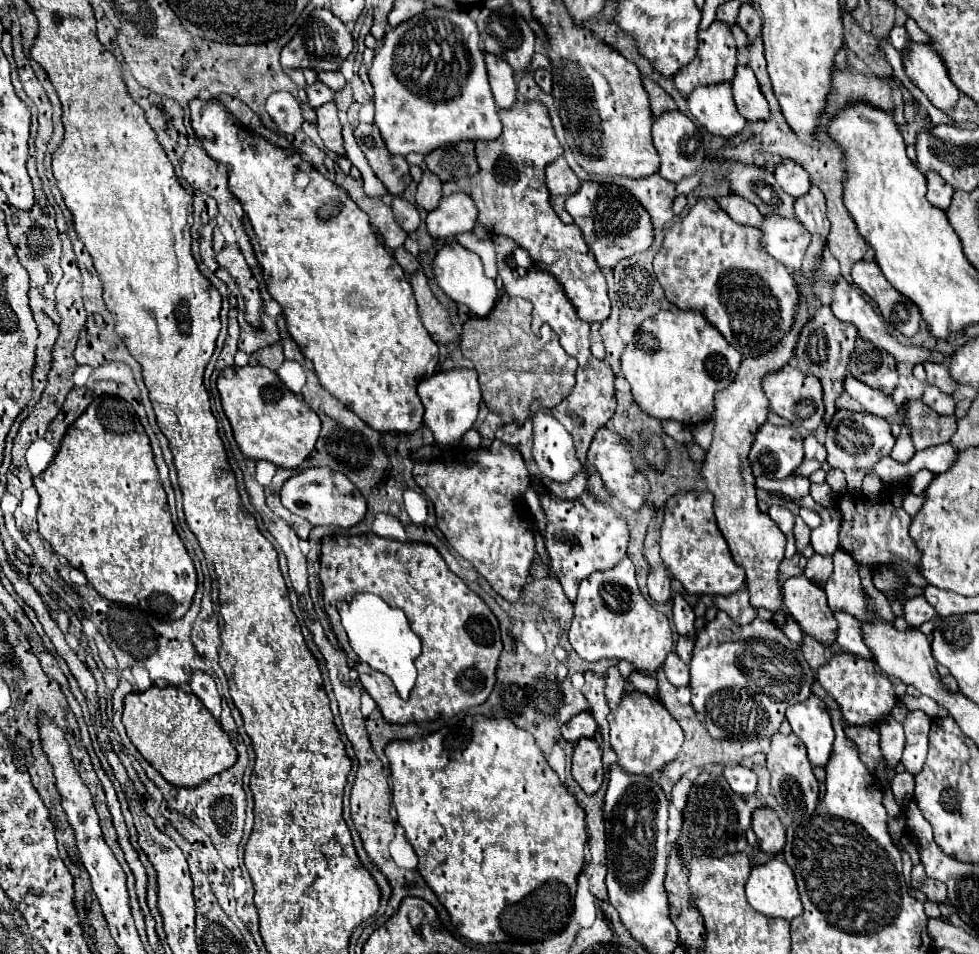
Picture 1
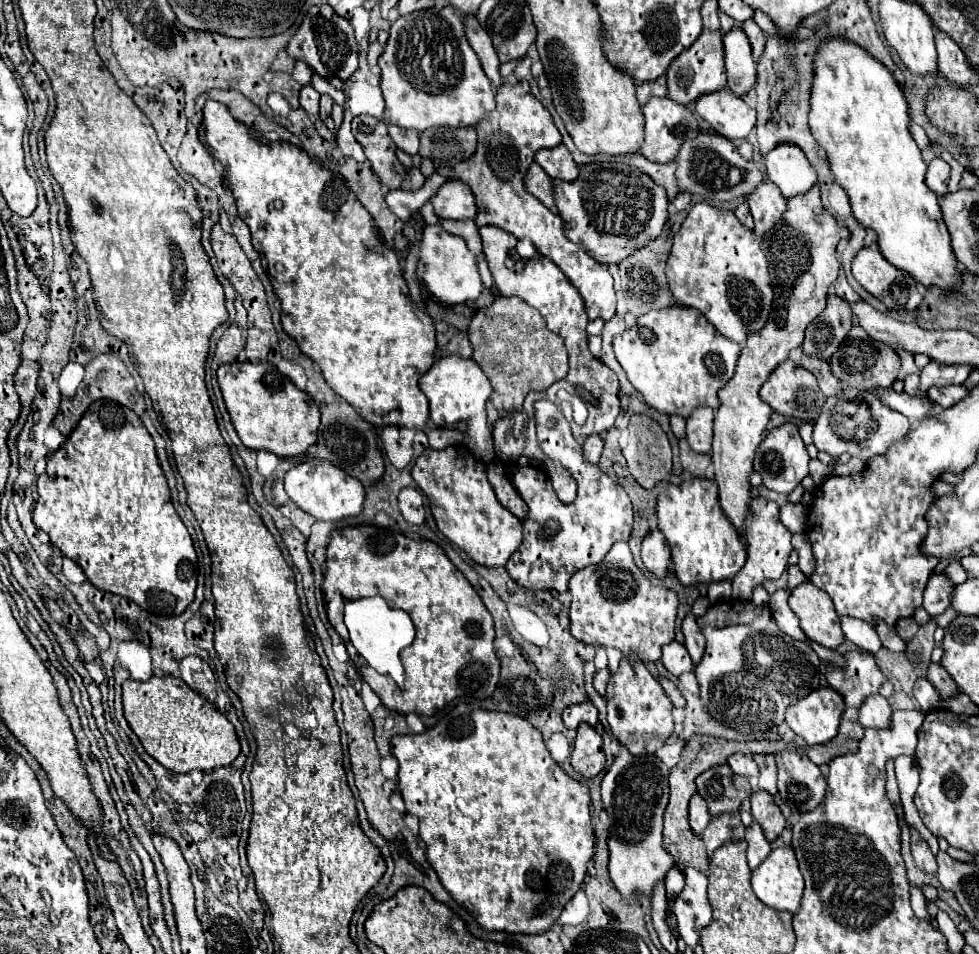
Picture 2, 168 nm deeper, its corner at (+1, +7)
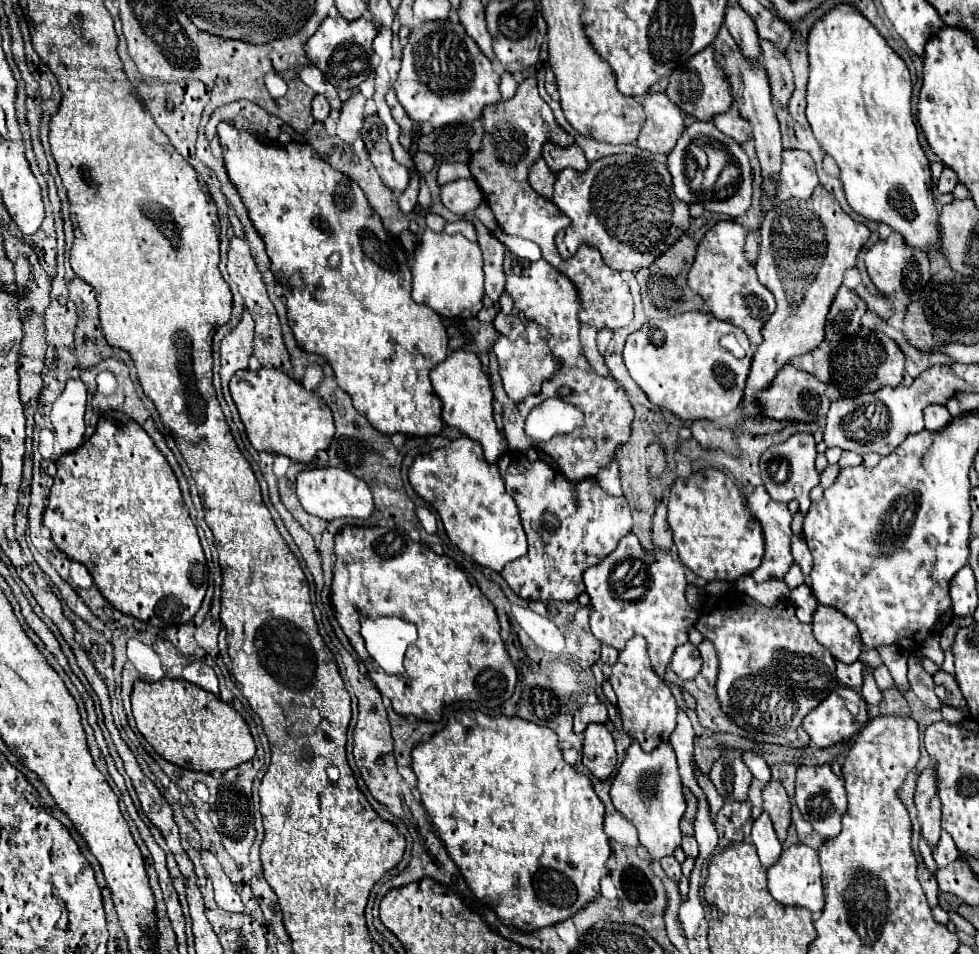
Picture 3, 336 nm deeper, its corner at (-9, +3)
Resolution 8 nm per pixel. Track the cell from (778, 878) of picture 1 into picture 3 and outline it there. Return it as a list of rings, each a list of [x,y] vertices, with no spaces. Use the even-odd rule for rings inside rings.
[[[802,843],[788,847],[780,859],[768,869],[768,891],[784,907],[804,907],[808,911],[822,911],[824,893],[822,893],[822,875],[818,853]]]

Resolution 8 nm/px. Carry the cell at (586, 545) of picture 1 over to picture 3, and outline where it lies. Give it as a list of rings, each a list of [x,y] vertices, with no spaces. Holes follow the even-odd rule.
[[[506,451],[498,459],[498,467],[500,467],[500,475],[506,481],[506,491],[514,497],[514,501],[518,505],[522,525],[528,535],[528,553],[524,557],[508,563],[500,575],[506,579],[510,589],[516,595],[520,595],[522,599],[574,601],[584,591],[582,573],[588,567],[598,565],[604,557],[608,557],[616,549],[618,541],[624,535],[632,533],[632,509],[628,505],[628,499],[624,495],[620,495],[620,497],[608,495],[606,491],[602,491],[602,487],[598,485],[598,481],[594,477],[584,479],[582,483],[578,483],[576,489],[572,489],[566,483],[566,479],[562,479],[562,473],[558,469],[552,469],[544,461],[530,463],[524,453],[516,453],[516,451]]]

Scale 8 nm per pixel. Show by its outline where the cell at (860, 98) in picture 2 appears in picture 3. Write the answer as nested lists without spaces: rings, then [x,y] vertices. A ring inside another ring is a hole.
[[[838,5],[826,13],[808,35],[810,83],[808,83],[808,123],[822,145],[838,163],[850,207],[866,219],[890,225],[904,237],[910,249],[940,251],[938,211],[934,205],[934,187],[930,161],[918,141],[918,129],[912,119],[912,81],[906,63],[886,45],[880,33],[850,5]]]

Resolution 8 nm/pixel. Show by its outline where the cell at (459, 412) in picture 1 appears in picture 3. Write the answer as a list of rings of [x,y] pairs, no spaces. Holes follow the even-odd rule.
[[[452,351],[446,361],[442,361],[430,373],[432,387],[442,401],[442,421],[450,427],[460,429],[466,437],[478,441],[484,449],[484,457],[488,463],[496,463],[502,453],[508,449],[507,441],[496,429],[494,411],[492,411],[492,385],[490,377],[482,371],[482,363],[476,353],[470,351]]]

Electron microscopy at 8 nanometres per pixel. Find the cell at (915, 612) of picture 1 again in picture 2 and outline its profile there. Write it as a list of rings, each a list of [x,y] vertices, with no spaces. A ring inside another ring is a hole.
[[[946,571],[932,575],[932,579],[928,581],[926,589],[924,589],[924,609],[936,617],[942,615],[950,603],[952,603],[952,587],[956,587],[956,583],[952,583],[946,575]]]

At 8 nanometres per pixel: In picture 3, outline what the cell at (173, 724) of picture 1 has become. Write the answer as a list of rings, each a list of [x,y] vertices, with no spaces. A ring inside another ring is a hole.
[[[162,677],[156,683],[136,681],[132,691],[132,711],[138,731],[154,751],[188,771],[228,771],[256,753],[246,721],[224,701],[184,679]]]

